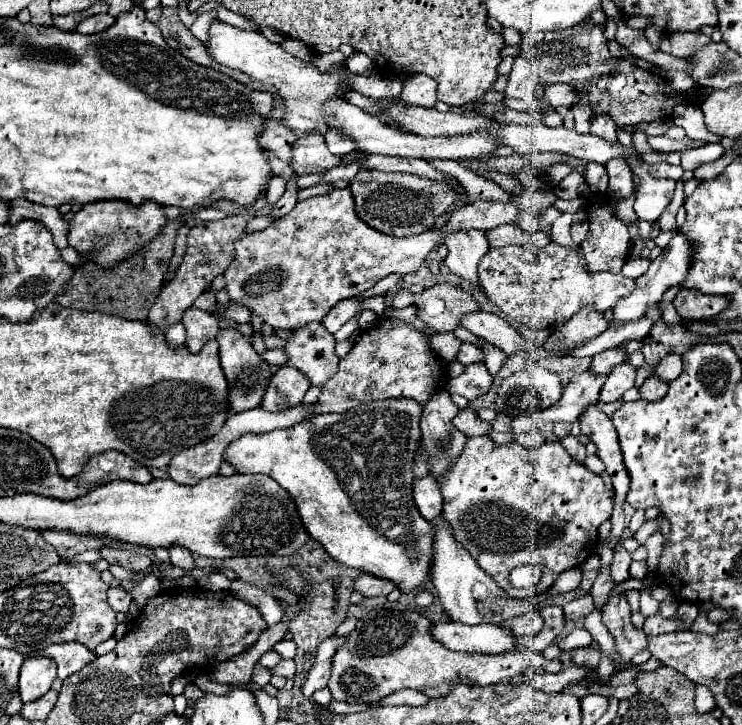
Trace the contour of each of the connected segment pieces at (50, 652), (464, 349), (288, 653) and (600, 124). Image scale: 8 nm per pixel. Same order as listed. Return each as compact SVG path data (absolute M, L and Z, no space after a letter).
M63 643L63 645L51 645L41 651L47 657L53 657L59 667L59 679L65 679L77 671L81 671L85 665L89 665L97 655L83 647L81 643Z
M463 341L461 347L459 347L459 351L457 351L457 355L455 355L455 359L457 359L459 363L463 363L463 365L469 365L469 363L483 361L483 353L481 353L479 347L475 347L475 345Z
M281 639L273 649L275 649L277 653L281 653L283 659L293 659L293 657L295 657L295 643L293 643L293 641Z
M595 113L595 115L591 117L591 131L589 131L591 135L597 135L597 137L603 137L603 139L617 141L615 131L617 131L617 125L615 125L615 121L613 121L609 115Z

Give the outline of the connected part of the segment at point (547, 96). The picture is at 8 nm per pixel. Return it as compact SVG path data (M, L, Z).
M551 83L551 85L545 85L543 99L553 107L561 107L561 105L563 107L571 107L573 101L575 101L575 93L565 83Z

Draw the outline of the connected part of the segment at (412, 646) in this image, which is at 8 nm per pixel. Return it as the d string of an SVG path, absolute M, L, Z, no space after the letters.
M373 609L357 621L355 631L347 643L333 657L333 673L329 689L333 699L355 703L379 703L383 697L399 689L415 689L427 697L443 697L451 693L459 683L469 687L485 687L495 683L509 683L525 671L541 669L547 673L561 673L563 663L559 659L545 659L535 651L515 651L511 655L479 655L451 651L431 635L433 623L417 611L399 609Z

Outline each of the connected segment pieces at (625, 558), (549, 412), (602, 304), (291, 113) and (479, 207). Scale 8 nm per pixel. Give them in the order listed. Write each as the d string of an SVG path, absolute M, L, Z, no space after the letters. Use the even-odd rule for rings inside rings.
M617 543L613 547L613 561L611 561L611 579L615 585L621 585L623 581L631 579L629 563L631 563L631 553L621 543Z
M579 373L575 375L569 385L563 389L563 397L549 409L535 413L535 421L541 423L555 423L555 421L577 421L579 415L599 401L599 391L607 381L607 373Z
M553 241L543 249L513 245L489 251L479 263L479 279L485 293L473 287L471 297L483 311L507 320L522 336L525 330L521 331L521 323L537 331L555 331L579 309L593 307L597 311L607 311L617 303L617 299L629 295L631 287L635 287L633 279L623 275L613 275L609 271L591 273L585 267L579 247L565 247Z
M215 19L211 23L209 39L203 45L205 45L207 53L211 55L211 59L217 61L219 65L239 69L239 71L247 73L253 81L259 81L263 85L265 83L273 85L275 93L279 95L279 99L283 103L281 123L293 131L325 133L325 123L321 121L321 103L329 97L343 97L349 91L347 87L341 87L341 79L339 79L339 73L345 69L345 65L341 65L337 71L333 71L329 75L323 75L311 63L303 63L303 61L291 57L287 51L281 49L281 45L271 43L261 33L243 31L243 29L227 25L219 19Z
M335 189L329 195L317 195L317 197L299 201L291 213L277 219L271 227L243 235L243 239L235 243L235 251L237 251L235 259L225 271L225 291L231 303L245 305L251 313L259 315L263 323L271 325L273 329L295 331L313 321L321 323L323 317L339 301L365 293L389 273L407 275L407 273L417 271L423 265L425 257L435 247L443 245L443 239L447 235L453 235L457 231L471 231L471 229L493 229L503 223L517 225L517 221L519 221L519 211L513 203L477 201L477 203L469 203L465 207L455 209L449 221L441 229L431 229L421 235L395 239L395 237L389 237L371 229L367 223L363 223L357 217L349 189Z

